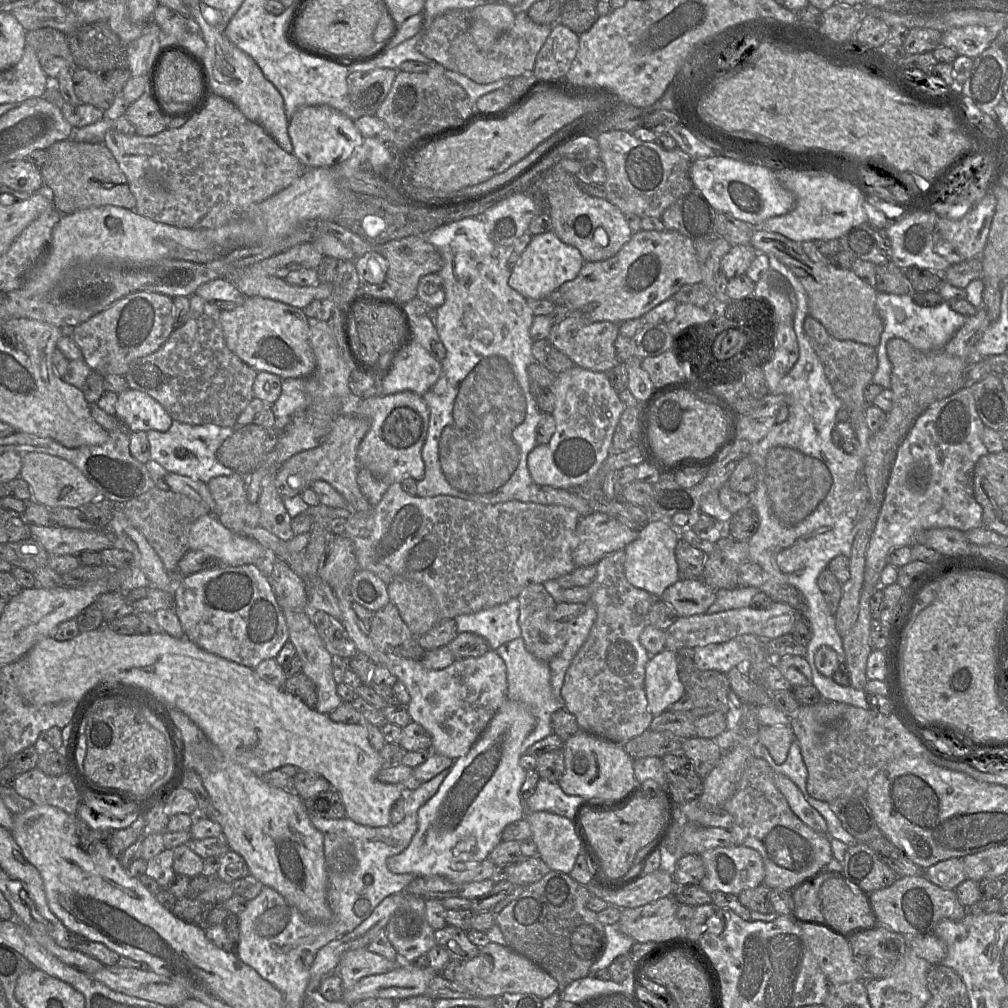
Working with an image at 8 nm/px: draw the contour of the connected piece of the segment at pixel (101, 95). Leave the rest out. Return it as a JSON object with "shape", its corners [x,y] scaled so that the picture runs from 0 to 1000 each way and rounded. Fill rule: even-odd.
{"shape":[[[74,65],[71,68],[71,79],[74,92],[81,102],[90,103],[100,109],[111,104],[115,94],[100,74]]]}

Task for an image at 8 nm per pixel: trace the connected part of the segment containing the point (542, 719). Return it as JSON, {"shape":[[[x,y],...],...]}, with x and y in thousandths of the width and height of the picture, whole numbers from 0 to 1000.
{"shape":[[[518,632],[498,639],[491,646],[503,662],[503,692],[519,698],[532,714],[530,724],[522,731],[517,739],[517,749],[522,748],[527,739],[549,727],[547,710],[551,705],[559,701],[559,697],[549,689],[544,658],[526,649],[521,642]]]}

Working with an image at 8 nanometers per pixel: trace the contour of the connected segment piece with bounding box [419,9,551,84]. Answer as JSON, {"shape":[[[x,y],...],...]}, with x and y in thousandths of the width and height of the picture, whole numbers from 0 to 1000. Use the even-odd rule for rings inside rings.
{"shape":[[[449,9],[432,17],[419,31],[416,51],[428,60],[437,63],[443,69],[463,75],[474,83],[519,74],[531,64],[532,55],[547,31],[545,24],[533,24],[523,12],[511,14],[509,27],[498,33],[482,52],[474,49],[467,35],[467,9]]]}

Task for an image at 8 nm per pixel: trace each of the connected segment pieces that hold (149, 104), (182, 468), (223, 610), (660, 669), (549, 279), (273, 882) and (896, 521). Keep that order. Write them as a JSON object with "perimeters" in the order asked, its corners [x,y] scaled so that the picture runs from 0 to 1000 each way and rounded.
{"perimeters":[[[[146,91],[127,105],[124,114],[139,135],[155,134],[165,129],[169,120],[158,112]]],[[[175,417],[165,429],[148,427],[145,429],[149,443],[149,455],[157,458],[167,468],[186,472],[191,476],[205,479],[216,472],[228,472],[232,466],[215,456],[214,446],[228,434],[233,424],[218,424],[211,421],[188,422]]],[[[216,561],[174,575],[173,607],[184,631],[201,645],[253,664],[264,654],[273,654],[287,627],[267,573],[258,562]]],[[[663,644],[646,650],[640,661],[642,704],[648,710],[663,704],[681,687],[673,671],[671,647]]],[[[549,229],[529,233],[507,268],[504,283],[521,297],[543,297],[555,285],[570,277],[579,263],[575,249],[558,240]]],[[[204,731],[190,739],[190,763],[201,776],[209,793],[209,811],[217,816],[228,843],[243,853],[247,867],[262,879],[275,884],[303,910],[314,915],[326,914],[329,904],[324,894],[325,870],[322,861],[320,827],[314,823],[305,808],[301,794],[291,785],[266,779],[241,760],[225,754]]],[[[955,384],[944,392],[927,399],[907,419],[892,441],[879,482],[871,516],[859,546],[857,577],[872,581],[881,551],[891,543],[910,539],[910,531],[926,524],[947,524],[958,528],[975,523],[974,502],[966,493],[966,466],[969,457],[980,450],[974,432],[977,422],[968,407],[962,385]]]]}

